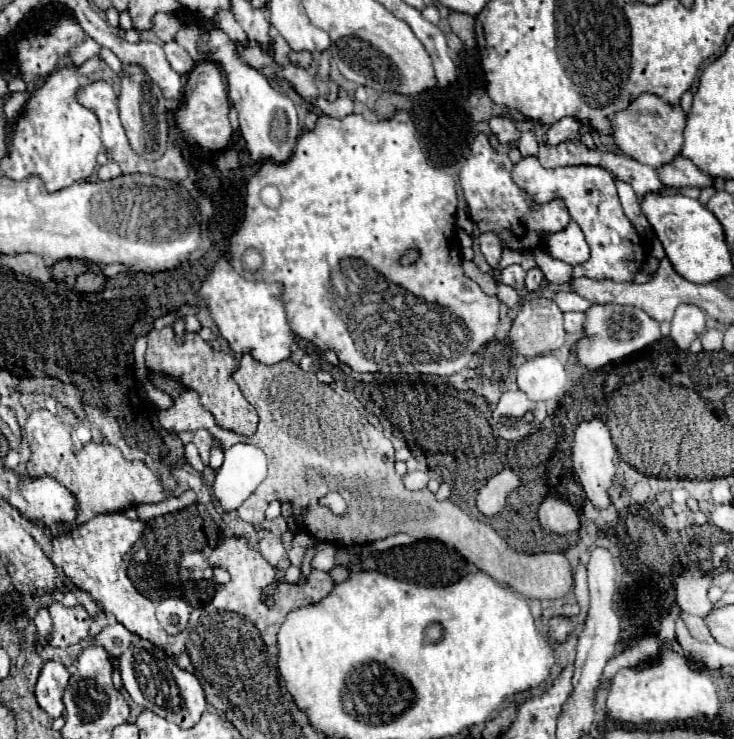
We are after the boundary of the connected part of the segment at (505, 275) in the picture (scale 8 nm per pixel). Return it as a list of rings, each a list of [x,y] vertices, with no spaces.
[[[510,265],[510,267],[506,267],[506,269],[500,273],[500,277],[498,277],[498,281],[506,283],[506,285],[512,285],[514,289],[524,287],[524,279],[526,279],[526,271],[524,271],[520,265]]]

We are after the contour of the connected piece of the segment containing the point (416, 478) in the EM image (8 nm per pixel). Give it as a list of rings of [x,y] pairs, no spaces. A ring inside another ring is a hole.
[[[414,471],[414,473],[408,473],[404,475],[404,485],[410,489],[410,491],[420,491],[428,485],[428,473],[426,471]]]

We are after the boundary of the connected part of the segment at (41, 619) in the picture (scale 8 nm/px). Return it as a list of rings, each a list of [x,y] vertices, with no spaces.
[[[40,609],[36,619],[36,629],[38,629],[38,637],[44,639],[44,641],[50,641],[50,635],[52,635],[52,619],[48,615],[48,609]]]

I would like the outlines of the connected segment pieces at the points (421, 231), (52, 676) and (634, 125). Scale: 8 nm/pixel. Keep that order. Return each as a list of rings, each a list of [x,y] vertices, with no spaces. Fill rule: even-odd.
[[[405,111],[396,112],[389,119],[382,121],[368,121],[360,113],[350,113],[342,119],[330,117],[330,115],[320,115],[314,129],[304,131],[298,141],[292,157],[284,163],[276,161],[264,161],[258,173],[250,179],[248,183],[248,195],[246,195],[246,219],[238,233],[230,239],[230,253],[234,245],[234,269],[240,277],[244,279],[254,279],[254,281],[266,281],[266,283],[282,283],[282,301],[286,307],[286,321],[292,327],[292,331],[314,343],[320,349],[332,349],[338,359],[346,365],[350,365],[354,371],[380,371],[380,373],[432,373],[432,375],[452,375],[468,365],[472,355],[494,337],[498,319],[500,319],[500,299],[498,295],[486,295],[476,281],[466,277],[464,267],[462,267],[462,257],[460,257],[460,245],[456,243],[456,223],[454,215],[458,209],[458,193],[456,193],[456,179],[444,173],[442,169],[432,167],[426,161],[426,155],[422,153],[420,141],[416,139],[416,127],[409,115]],[[264,185],[276,185],[282,195],[282,203],[276,209],[266,207],[260,201],[260,191]],[[254,247],[262,253],[264,265],[256,273],[246,273],[240,265],[242,253]],[[406,251],[418,251],[418,259],[412,265],[402,265],[400,257]]]
[[[58,661],[44,663],[36,685],[36,699],[38,699],[38,705],[50,717],[60,717],[64,713],[62,695],[64,695],[64,687],[68,685],[68,679],[70,679],[70,673],[62,663]]]
[[[640,95],[636,101],[626,111],[616,113],[612,119],[612,129],[614,129],[614,139],[616,145],[632,159],[652,165],[654,169],[672,163],[682,149],[682,131],[686,123],[686,115],[682,113],[680,107],[670,107],[656,95]]]

